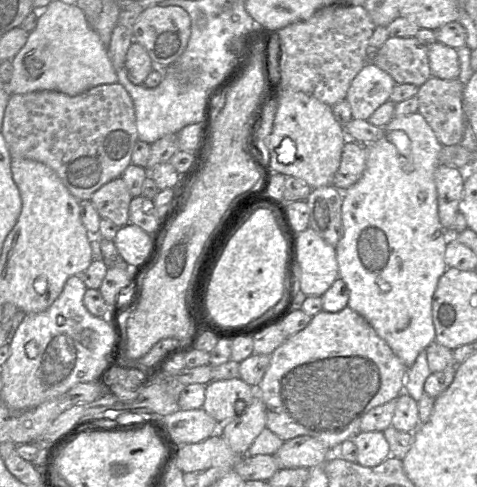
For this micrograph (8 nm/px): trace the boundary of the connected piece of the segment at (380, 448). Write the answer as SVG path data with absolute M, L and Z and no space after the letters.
M381 431L359 432L352 438L357 447L357 463L374 467L390 456L390 447Z

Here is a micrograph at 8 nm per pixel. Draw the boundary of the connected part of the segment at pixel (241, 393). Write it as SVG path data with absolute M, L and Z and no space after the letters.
M241 378L212 380L205 388L205 410L219 424L241 414L252 402L255 388Z

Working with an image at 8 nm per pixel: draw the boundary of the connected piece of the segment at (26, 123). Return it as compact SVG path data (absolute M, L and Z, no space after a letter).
M119 83L96 86L77 96L56 91L13 94L4 112L1 133L11 158L29 159L47 165L79 201L91 200L101 186L121 177L131 164L132 151L138 141L134 104Z

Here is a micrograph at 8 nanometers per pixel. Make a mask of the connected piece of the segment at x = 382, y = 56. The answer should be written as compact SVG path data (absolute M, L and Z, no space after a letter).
M389 36L370 56L370 62L387 72L396 84L419 87L431 76L428 45L415 36Z

